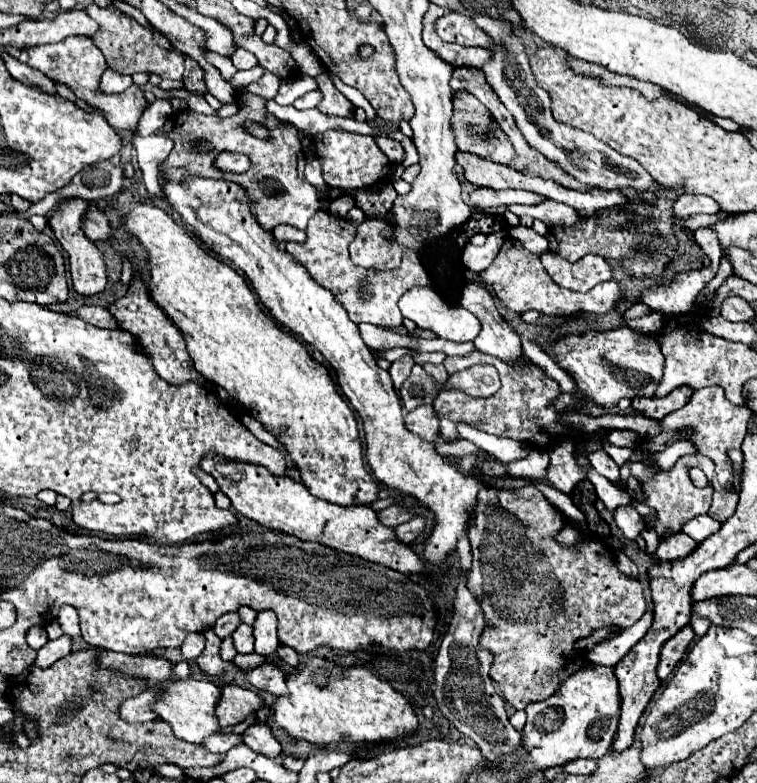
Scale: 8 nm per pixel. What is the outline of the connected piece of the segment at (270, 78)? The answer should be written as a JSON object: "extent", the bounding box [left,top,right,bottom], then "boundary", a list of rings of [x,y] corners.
{"extent":[247,71,280,98],"boundary":[[[266,71],[265,74],[263,74],[263,78],[257,80],[257,82],[249,84],[247,90],[253,92],[253,94],[259,94],[259,96],[265,96],[265,98],[275,98],[280,83],[280,78],[273,73]]]}

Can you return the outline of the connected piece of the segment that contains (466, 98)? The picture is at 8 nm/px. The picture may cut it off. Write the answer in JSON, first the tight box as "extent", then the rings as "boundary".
{"extent":[451,92,513,164],"boundary":[[[467,92],[455,94],[453,106],[455,106],[455,112],[453,112],[451,124],[453,124],[455,138],[457,138],[457,148],[461,152],[471,152],[471,154],[487,158],[491,162],[509,164],[509,160],[513,158],[513,144],[503,134],[503,130],[499,128],[499,124],[491,118],[489,110],[473,94],[467,94]]]}

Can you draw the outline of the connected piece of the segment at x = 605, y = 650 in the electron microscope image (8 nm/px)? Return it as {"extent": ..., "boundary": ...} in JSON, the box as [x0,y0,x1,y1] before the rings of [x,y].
{"extent":[585,610,653,666],"boundary":[[[647,610],[639,622],[635,622],[631,628],[623,630],[621,634],[617,634],[615,638],[611,640],[605,640],[601,644],[597,644],[595,648],[591,648],[589,652],[593,654],[585,654],[589,662],[593,662],[595,658],[595,664],[601,664],[601,666],[615,666],[615,662],[619,662],[623,658],[625,652],[629,652],[633,648],[633,644],[637,644],[641,640],[643,634],[647,634],[647,630],[651,628],[653,624],[653,612]]]}

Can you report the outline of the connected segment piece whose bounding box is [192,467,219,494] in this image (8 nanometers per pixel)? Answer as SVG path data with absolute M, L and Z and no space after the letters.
M194 467L192 471L199 478L199 480L211 491L212 494L215 494L219 491L219 486L213 476L207 474L199 467Z

